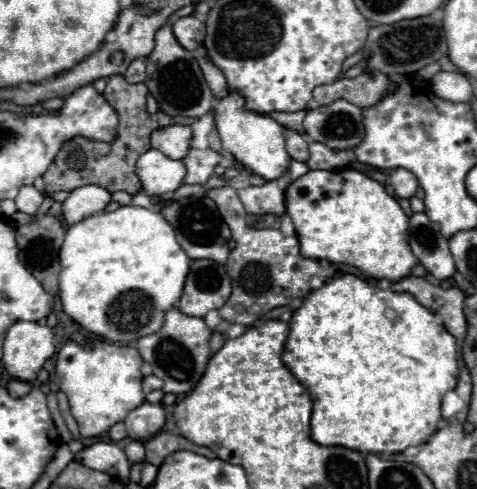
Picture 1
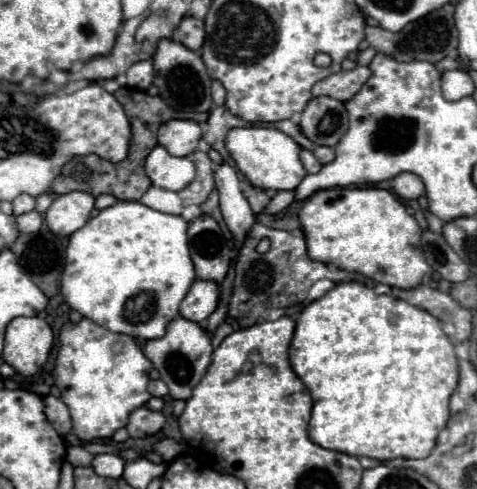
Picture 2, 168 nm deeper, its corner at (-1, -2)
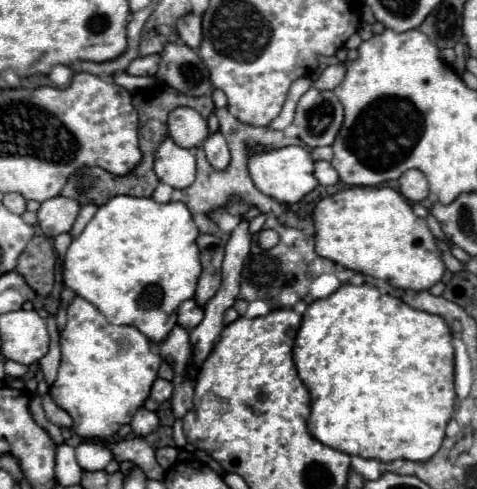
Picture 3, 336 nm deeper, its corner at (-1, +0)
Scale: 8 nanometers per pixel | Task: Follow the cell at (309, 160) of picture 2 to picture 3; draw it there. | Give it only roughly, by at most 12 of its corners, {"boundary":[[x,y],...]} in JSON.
{"boundary":[[316,162],[316,178],[324,186],[340,180],[330,162]]}

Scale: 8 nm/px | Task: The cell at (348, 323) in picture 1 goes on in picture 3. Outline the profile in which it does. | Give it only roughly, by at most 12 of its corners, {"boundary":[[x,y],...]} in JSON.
{"boundary":[[370,284],[304,312],[308,430],[426,462],[456,400],[452,332]]}

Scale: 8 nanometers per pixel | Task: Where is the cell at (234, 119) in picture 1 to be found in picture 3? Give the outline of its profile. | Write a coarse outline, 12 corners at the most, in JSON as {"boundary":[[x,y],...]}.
{"boundary":[[302,146],[250,154],[262,194],[286,206],[318,186]]}

